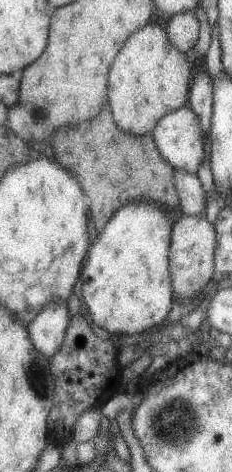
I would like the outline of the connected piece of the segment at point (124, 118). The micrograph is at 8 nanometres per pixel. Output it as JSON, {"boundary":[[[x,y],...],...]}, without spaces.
{"boundary":[[[149,22],[133,32],[108,74],[109,104],[113,108],[115,124],[131,136],[152,134],[157,122],[168,112],[189,105],[193,64],[167,38],[164,27]]]}

